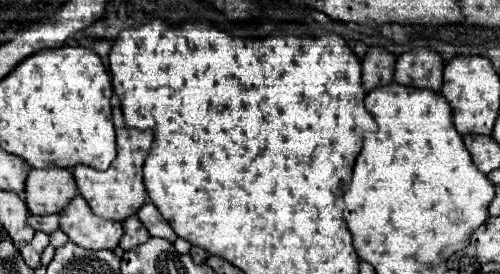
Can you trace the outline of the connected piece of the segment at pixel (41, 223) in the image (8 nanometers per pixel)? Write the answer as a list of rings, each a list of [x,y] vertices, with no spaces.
[[[50,214],[50,216],[28,216],[28,226],[32,226],[34,230],[52,234],[54,230],[58,230],[58,214]]]

